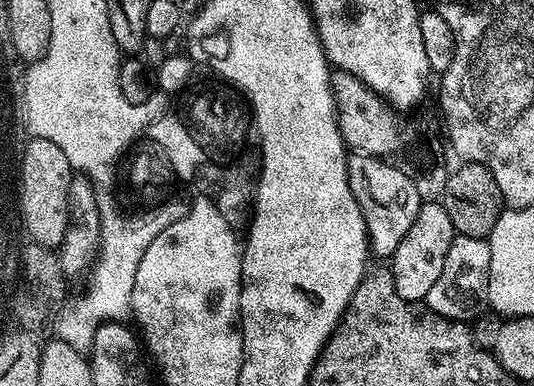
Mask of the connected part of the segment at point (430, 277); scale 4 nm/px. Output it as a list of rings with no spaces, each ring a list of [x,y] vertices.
[[[421,201],[418,216],[414,216],[414,224],[410,224],[406,236],[402,236],[402,244],[398,244],[390,259],[394,288],[402,300],[419,303],[425,301],[427,293],[437,283],[442,268],[445,267],[446,252],[456,235],[454,224],[450,224],[450,216],[439,201]]]

